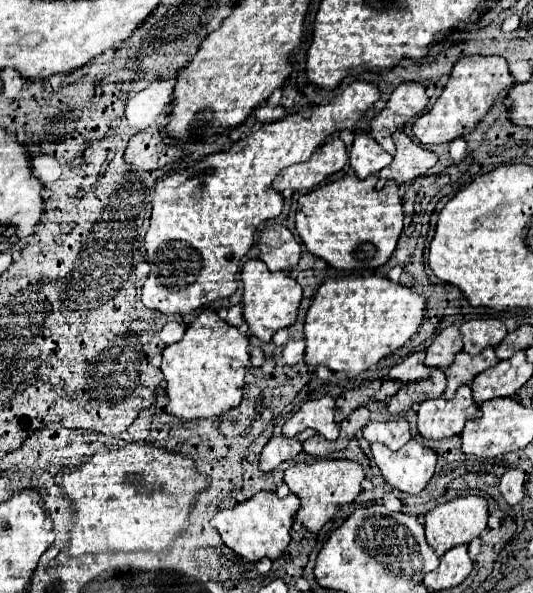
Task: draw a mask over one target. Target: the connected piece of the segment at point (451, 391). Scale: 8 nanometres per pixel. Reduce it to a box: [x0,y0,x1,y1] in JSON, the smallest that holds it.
[443,348,499,400]

